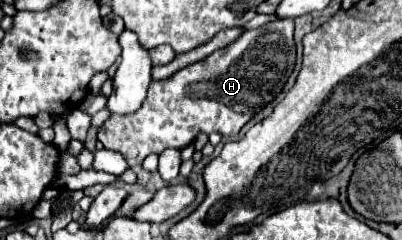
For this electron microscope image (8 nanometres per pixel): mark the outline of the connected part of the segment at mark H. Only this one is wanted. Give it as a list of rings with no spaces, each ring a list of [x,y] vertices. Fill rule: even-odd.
[[[291,18],[247,30],[227,48],[177,70],[165,80],[151,82],[141,110],[129,116],[111,116],[101,126],[97,138],[107,150],[121,152],[133,168],[151,152],[161,154],[167,148],[181,150],[193,144],[199,134],[219,132],[221,136],[237,136],[259,110],[275,100],[293,66],[295,42]]]

